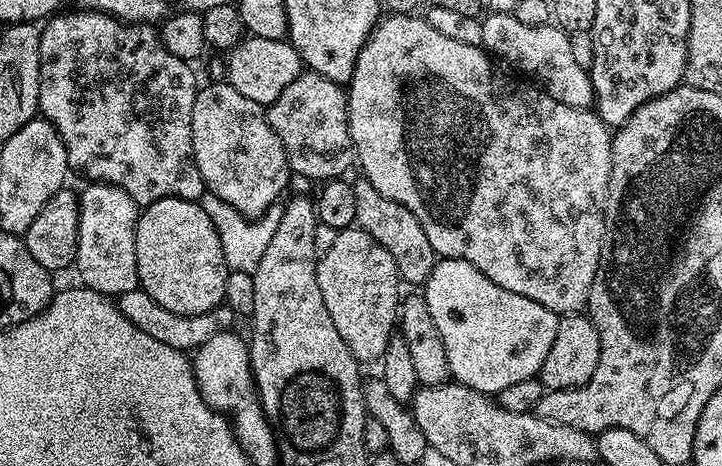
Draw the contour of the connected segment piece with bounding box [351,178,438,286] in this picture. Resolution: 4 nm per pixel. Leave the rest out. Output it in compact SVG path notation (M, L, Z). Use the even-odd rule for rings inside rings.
M363 178L351 181L356 205L356 224L370 238L374 238L392 255L396 263L397 273L405 285L422 286L430 278L437 262L434 246L430 246L430 238L426 238L426 230L422 230L422 222L414 218L414 214L406 206L386 198L386 194L378 194L374 186Z

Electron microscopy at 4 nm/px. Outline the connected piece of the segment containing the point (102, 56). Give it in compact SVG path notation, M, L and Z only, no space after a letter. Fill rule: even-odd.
M79 10L73 16L56 14L40 28L40 100L39 115L54 126L54 130L62 138L66 146L66 158L69 169L73 173L81 172L92 182L112 184L116 188L126 190L137 206L153 204L162 198L182 198L183 200L199 201L204 195L204 179L200 177L198 166L192 157L192 115L194 114L194 98L198 91L196 76L192 73L193 65L187 60L178 58L166 50L160 41L159 31L151 24L126 24L101 12Z

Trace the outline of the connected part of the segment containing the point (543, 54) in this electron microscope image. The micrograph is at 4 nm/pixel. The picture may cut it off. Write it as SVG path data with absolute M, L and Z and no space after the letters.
M493 12L485 15L480 20L482 30L482 45L493 57L505 60L508 64L513 64L516 68L521 68L528 77L533 81L539 82L545 92L549 92L551 96L558 102L562 102L566 106L574 106L575 108L593 107L596 95L592 89L592 77L582 66L578 66L578 61L574 58L574 54L570 51L571 35L556 27L555 23L539 24L538 26L526 26L526 22L518 22L518 18L510 12Z

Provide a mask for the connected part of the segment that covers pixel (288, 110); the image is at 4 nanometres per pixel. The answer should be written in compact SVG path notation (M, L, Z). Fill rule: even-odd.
M311 70L301 71L293 75L290 86L280 89L278 98L267 105L266 115L268 124L276 131L284 147L288 159L289 169L308 180L323 182L334 180L345 175L344 171L354 164L354 149L352 137L348 134L348 97L345 89L339 84L322 78L317 72Z

